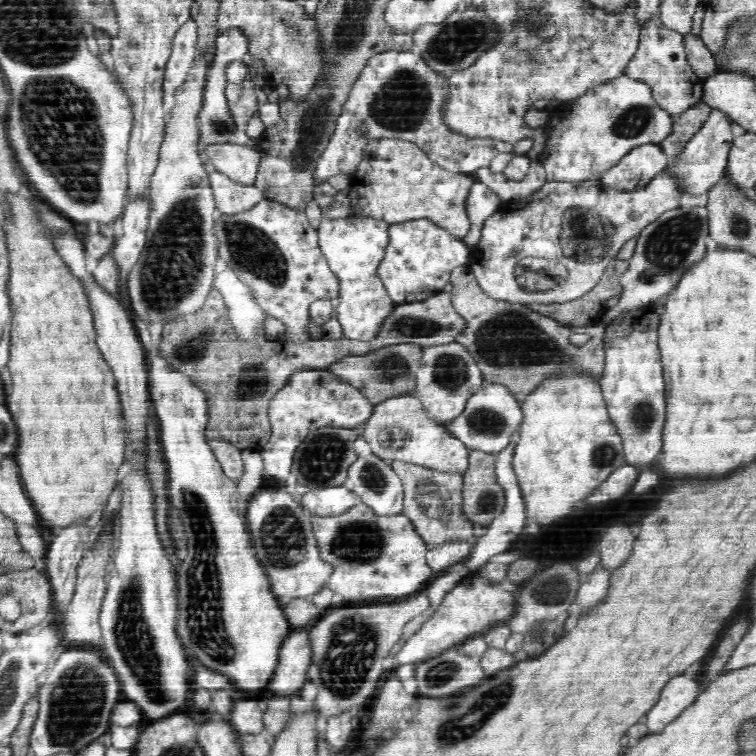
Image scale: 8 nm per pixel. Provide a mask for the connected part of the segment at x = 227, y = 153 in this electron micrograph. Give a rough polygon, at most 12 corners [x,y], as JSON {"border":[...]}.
{"border":[[249,144],[205,148],[209,162],[231,180],[253,185],[260,160]]}

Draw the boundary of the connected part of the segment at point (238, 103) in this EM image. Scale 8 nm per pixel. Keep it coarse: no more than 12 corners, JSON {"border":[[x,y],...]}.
{"border":[[250,74],[225,88],[230,112],[239,127],[259,109]]}

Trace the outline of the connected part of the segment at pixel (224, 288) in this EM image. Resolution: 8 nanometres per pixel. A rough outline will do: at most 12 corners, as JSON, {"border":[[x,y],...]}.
{"border":[[230,270],[216,274],[230,322],[243,338],[252,338],[265,312]]}

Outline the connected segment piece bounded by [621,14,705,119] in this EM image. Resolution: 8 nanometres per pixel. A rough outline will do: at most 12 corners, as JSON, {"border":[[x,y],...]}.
{"border":[[642,20],[621,74],[648,85],[670,119],[703,102],[683,34]]}

